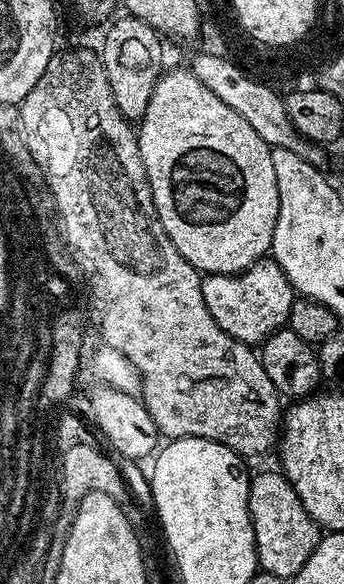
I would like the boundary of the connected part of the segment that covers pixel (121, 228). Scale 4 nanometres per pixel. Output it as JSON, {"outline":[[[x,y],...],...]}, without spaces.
{"outline":[[[74,50],[54,53],[51,61],[47,61],[47,69],[43,69],[43,77],[35,81],[35,89],[27,93],[19,110],[26,145],[44,172],[52,206],[57,206],[55,215],[64,246],[73,250],[73,259],[82,272],[98,275],[105,282],[113,298],[113,304],[101,319],[101,339],[127,357],[138,371],[140,398],[166,440],[203,437],[227,445],[242,457],[265,455],[279,443],[282,396],[271,385],[260,354],[250,344],[219,329],[203,301],[202,272],[194,269],[183,253],[171,245],[171,237],[167,237],[155,209],[136,130],[115,105],[100,54]]]}

